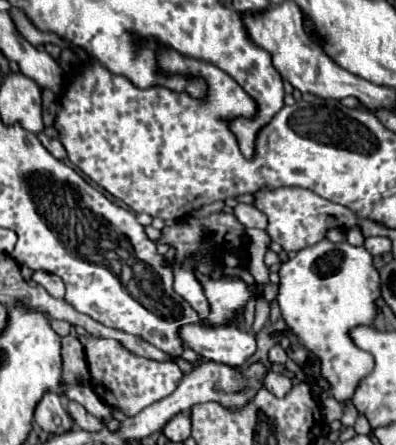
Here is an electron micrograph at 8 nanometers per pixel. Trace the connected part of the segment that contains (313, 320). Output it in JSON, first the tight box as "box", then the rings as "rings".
{"box":[279,240,379,400],"rings":[[[321,240],[319,244],[311,248],[303,248],[297,252],[295,258],[285,262],[279,270],[279,308],[283,312],[283,318],[287,322],[287,328],[303,342],[307,350],[319,356],[321,360],[321,372],[331,384],[331,394],[339,400],[351,400],[353,390],[357,388],[359,380],[367,376],[373,368],[373,360],[369,354],[363,350],[355,348],[353,340],[349,338],[349,330],[359,324],[371,324],[375,316],[375,298],[379,298],[379,274],[373,268],[371,254],[361,246],[349,246],[347,242],[343,244],[333,244],[329,240]]]}

